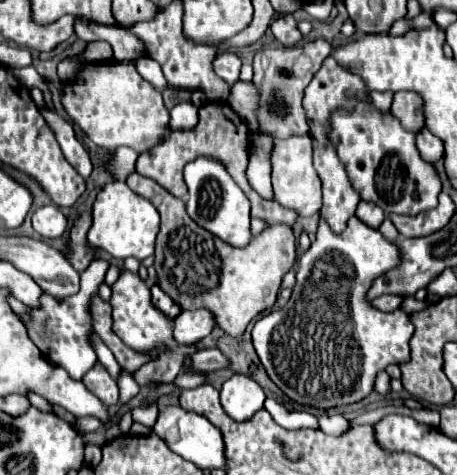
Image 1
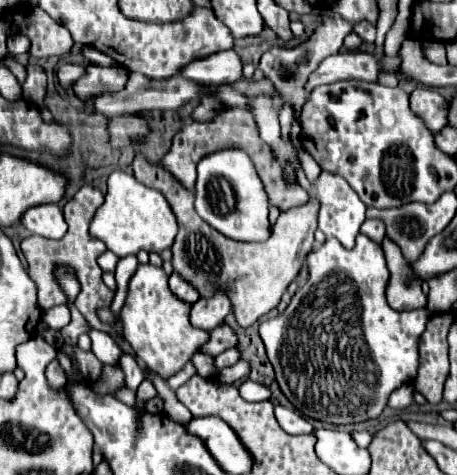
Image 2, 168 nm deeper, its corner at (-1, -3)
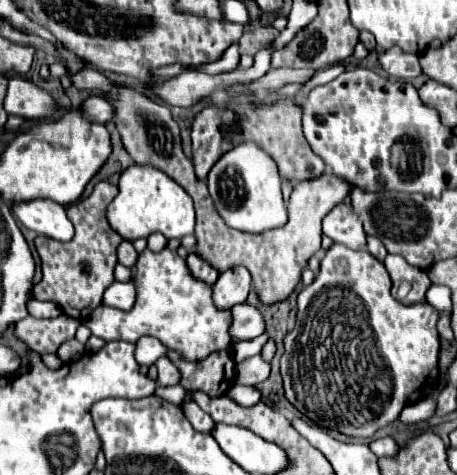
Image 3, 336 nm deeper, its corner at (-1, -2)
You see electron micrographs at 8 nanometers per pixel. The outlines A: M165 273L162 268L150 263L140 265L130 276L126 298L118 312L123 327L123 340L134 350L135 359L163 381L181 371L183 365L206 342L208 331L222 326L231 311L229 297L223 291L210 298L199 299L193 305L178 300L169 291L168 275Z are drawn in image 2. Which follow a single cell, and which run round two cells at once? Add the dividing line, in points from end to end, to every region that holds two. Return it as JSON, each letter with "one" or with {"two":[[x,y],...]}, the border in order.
{"A":{"two":[[191,305],[188,312],[189,324],[207,331]]}}

